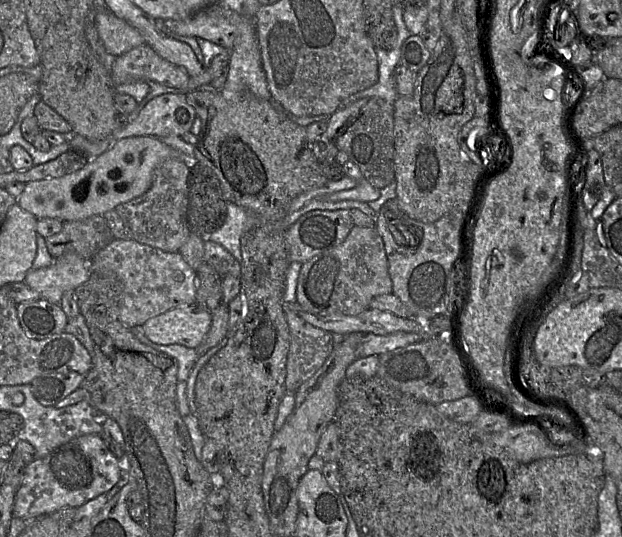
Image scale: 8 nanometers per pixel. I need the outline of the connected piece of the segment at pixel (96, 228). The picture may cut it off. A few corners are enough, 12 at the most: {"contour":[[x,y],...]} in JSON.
{"contour":[[104,216],[63,222],[45,238],[54,259],[92,260],[113,238]]}

